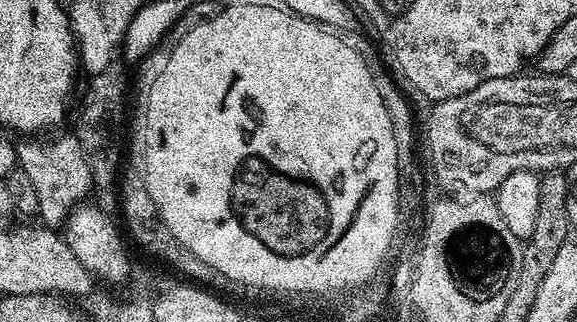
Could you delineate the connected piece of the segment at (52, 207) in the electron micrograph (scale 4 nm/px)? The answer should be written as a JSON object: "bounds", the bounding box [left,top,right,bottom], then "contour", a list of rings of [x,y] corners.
{"bounds":[16,133,94,228],"contour":[[[75,133],[52,136],[28,136],[16,146],[18,168],[30,176],[34,183],[34,192],[38,192],[39,221],[48,228],[60,228],[67,222],[72,211],[85,201],[84,198],[94,190],[90,164],[86,152],[82,152]]]}

